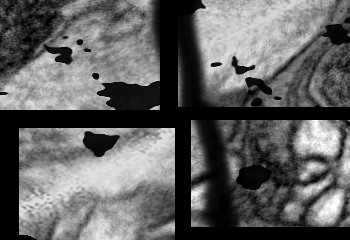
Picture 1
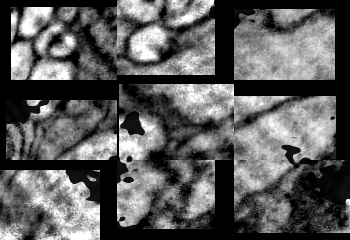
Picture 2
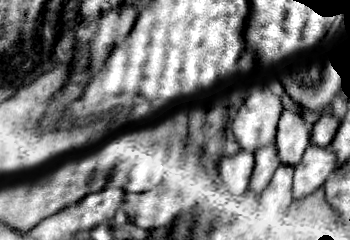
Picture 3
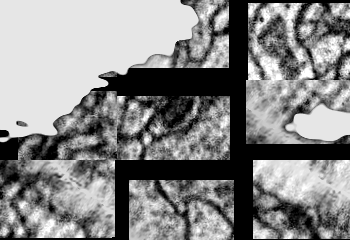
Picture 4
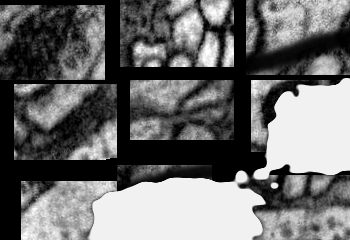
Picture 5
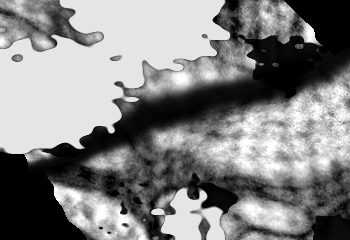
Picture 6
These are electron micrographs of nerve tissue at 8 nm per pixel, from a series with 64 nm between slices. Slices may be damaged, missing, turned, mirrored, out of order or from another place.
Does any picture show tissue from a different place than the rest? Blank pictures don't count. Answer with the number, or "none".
4

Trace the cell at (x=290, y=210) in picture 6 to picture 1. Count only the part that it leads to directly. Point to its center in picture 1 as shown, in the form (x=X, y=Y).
(x=320, y=138)

